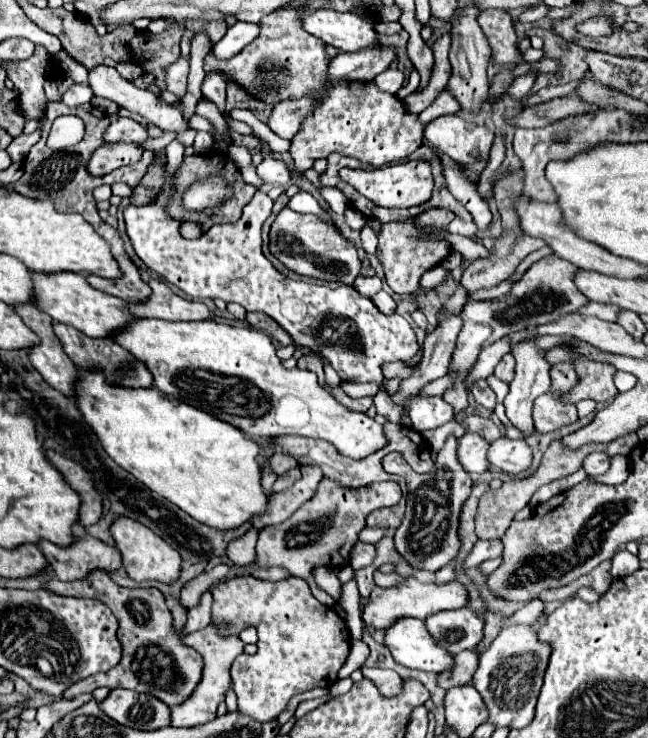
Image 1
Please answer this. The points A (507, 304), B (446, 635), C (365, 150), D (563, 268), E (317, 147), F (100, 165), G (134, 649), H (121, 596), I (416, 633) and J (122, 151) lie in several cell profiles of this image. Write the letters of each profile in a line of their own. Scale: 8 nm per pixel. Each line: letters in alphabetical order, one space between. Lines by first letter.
A D
B
C E
F J
G H
I

